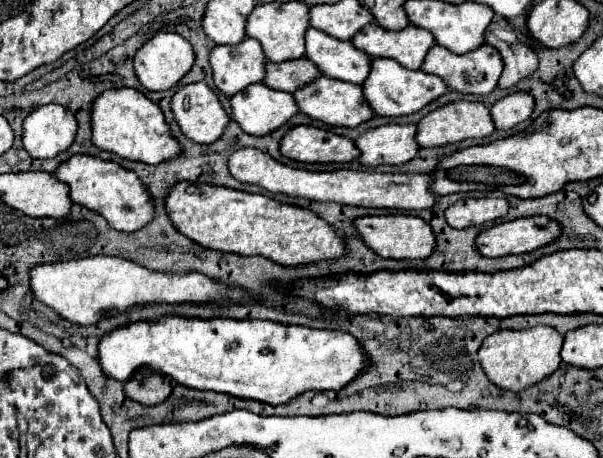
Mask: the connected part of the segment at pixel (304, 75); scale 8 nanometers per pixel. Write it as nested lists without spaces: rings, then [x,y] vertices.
[[[308,58],[300,60],[288,60],[282,64],[270,62],[266,66],[266,80],[264,84],[272,90],[284,90],[284,92],[296,92],[310,84],[312,80],[320,78],[322,72],[318,72],[318,66],[310,62]]]

